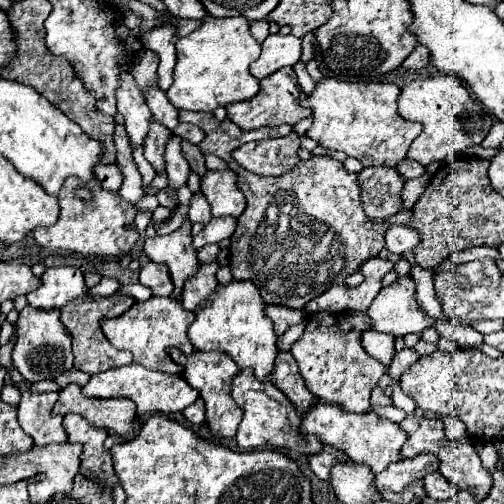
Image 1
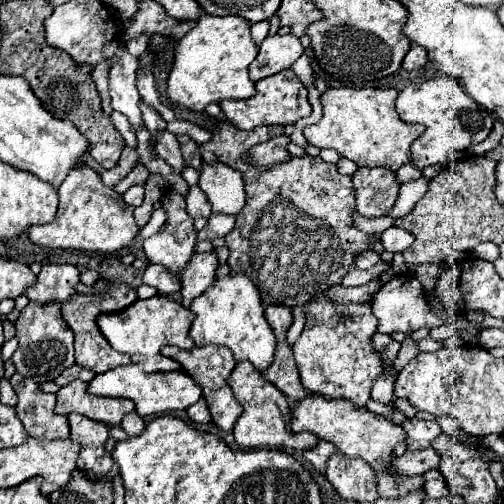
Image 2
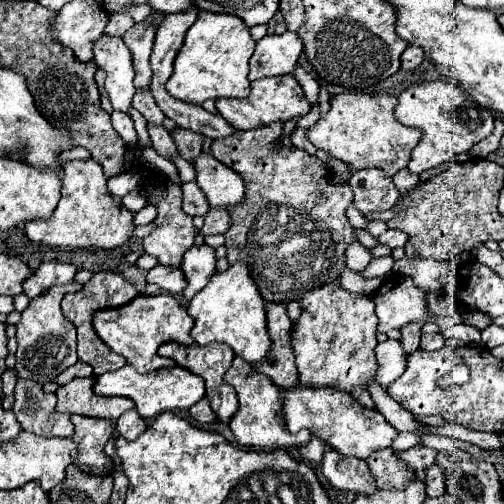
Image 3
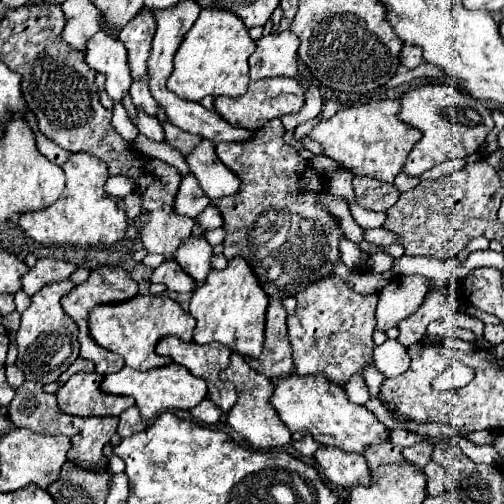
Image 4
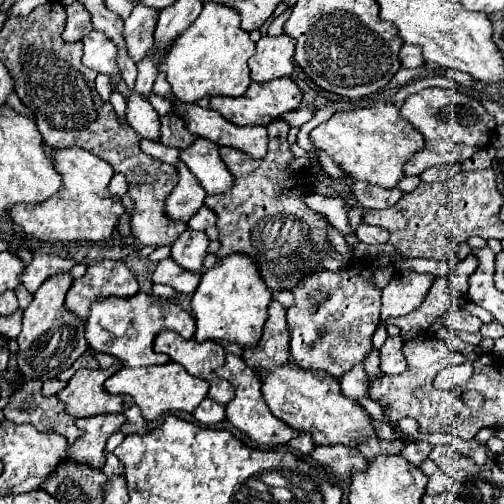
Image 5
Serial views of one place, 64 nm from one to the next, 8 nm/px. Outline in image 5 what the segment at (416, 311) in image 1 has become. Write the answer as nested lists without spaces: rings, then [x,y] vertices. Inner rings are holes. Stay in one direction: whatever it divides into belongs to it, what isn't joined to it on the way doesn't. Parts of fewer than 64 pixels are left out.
[[[398,272],[382,288],[382,314],[380,314],[380,320],[384,322],[390,316],[406,316],[406,314],[414,312],[424,302],[432,282],[434,282],[432,274]]]

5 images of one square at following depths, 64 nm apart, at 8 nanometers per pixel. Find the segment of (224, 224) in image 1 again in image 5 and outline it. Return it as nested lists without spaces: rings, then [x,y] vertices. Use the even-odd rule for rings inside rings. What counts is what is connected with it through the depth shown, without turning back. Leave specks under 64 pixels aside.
[[[206,205],[192,216],[192,220],[188,220],[188,228],[192,228],[192,230],[206,230],[212,224],[216,224],[216,214]]]

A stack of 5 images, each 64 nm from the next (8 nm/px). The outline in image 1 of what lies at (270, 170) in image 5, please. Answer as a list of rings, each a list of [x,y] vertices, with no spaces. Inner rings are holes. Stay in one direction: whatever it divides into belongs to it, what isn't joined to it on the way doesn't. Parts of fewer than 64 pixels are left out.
[[[188,110],[180,112],[180,122],[192,122],[200,126],[206,132],[206,138],[198,144],[200,152],[204,155],[214,154],[214,150],[218,148],[220,154],[216,156],[222,158],[238,174],[238,188],[244,192],[248,204],[246,204],[246,210],[238,218],[236,232],[230,236],[230,256],[232,256],[230,268],[232,268],[234,280],[254,282],[266,304],[304,308],[312,298],[326,292],[328,286],[344,284],[346,276],[358,270],[364,260],[378,256],[378,252],[384,248],[384,234],[388,230],[388,224],[372,222],[364,214],[356,174],[348,174],[342,162],[326,158],[326,156],[312,156],[310,160],[300,160],[300,164],[296,164],[292,172],[286,172],[276,178],[262,178],[262,176],[256,176],[240,168],[240,164],[232,160],[232,152],[238,146],[252,142],[252,140],[287,136],[292,131],[290,125],[262,126],[262,128],[244,132],[230,120],[218,120],[214,114],[206,114],[206,112],[196,114]]]

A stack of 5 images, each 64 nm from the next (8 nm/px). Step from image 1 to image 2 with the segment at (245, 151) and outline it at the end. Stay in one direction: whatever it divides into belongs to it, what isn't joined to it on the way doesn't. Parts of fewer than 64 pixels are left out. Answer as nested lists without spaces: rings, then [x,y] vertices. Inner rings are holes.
[[[276,136],[264,144],[258,144],[250,150],[250,162],[264,170],[264,168],[272,168],[278,162],[284,162],[288,158],[288,150],[286,144],[290,142],[288,136]]]

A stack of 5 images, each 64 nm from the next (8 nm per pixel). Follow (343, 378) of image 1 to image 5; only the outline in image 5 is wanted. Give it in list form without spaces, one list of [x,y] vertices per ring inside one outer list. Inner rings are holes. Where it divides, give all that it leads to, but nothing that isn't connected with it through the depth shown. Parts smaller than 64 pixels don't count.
[[[354,260],[340,272],[314,272],[292,288],[294,302],[288,308],[286,318],[290,326],[290,354],[294,364],[308,370],[324,370],[334,378],[342,378],[344,372],[366,358],[372,348],[372,334],[380,322],[380,288],[372,282],[374,272],[376,268],[372,264]],[[310,290],[328,292],[326,302],[312,306],[308,302]]]

